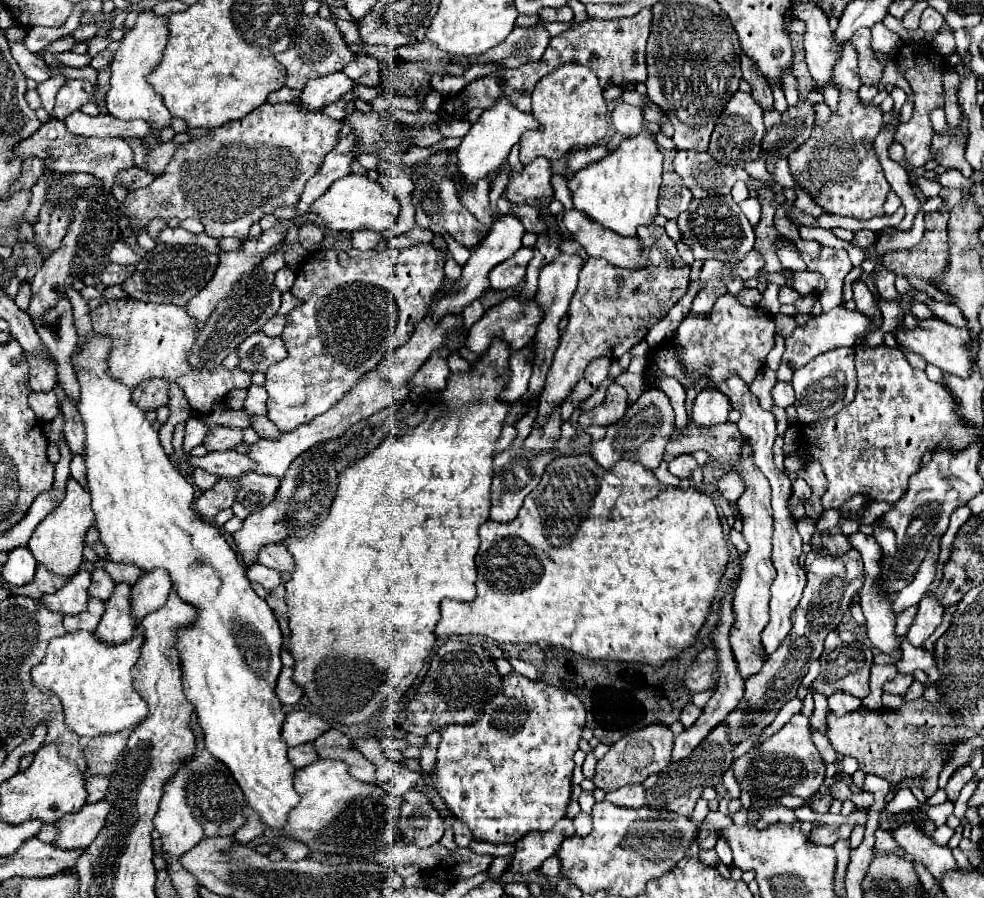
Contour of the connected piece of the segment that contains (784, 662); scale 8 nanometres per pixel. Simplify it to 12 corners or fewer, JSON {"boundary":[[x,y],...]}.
{"boundary":[[809,553],[793,629],[745,681],[729,743],[797,695],[865,583],[861,555]]}

